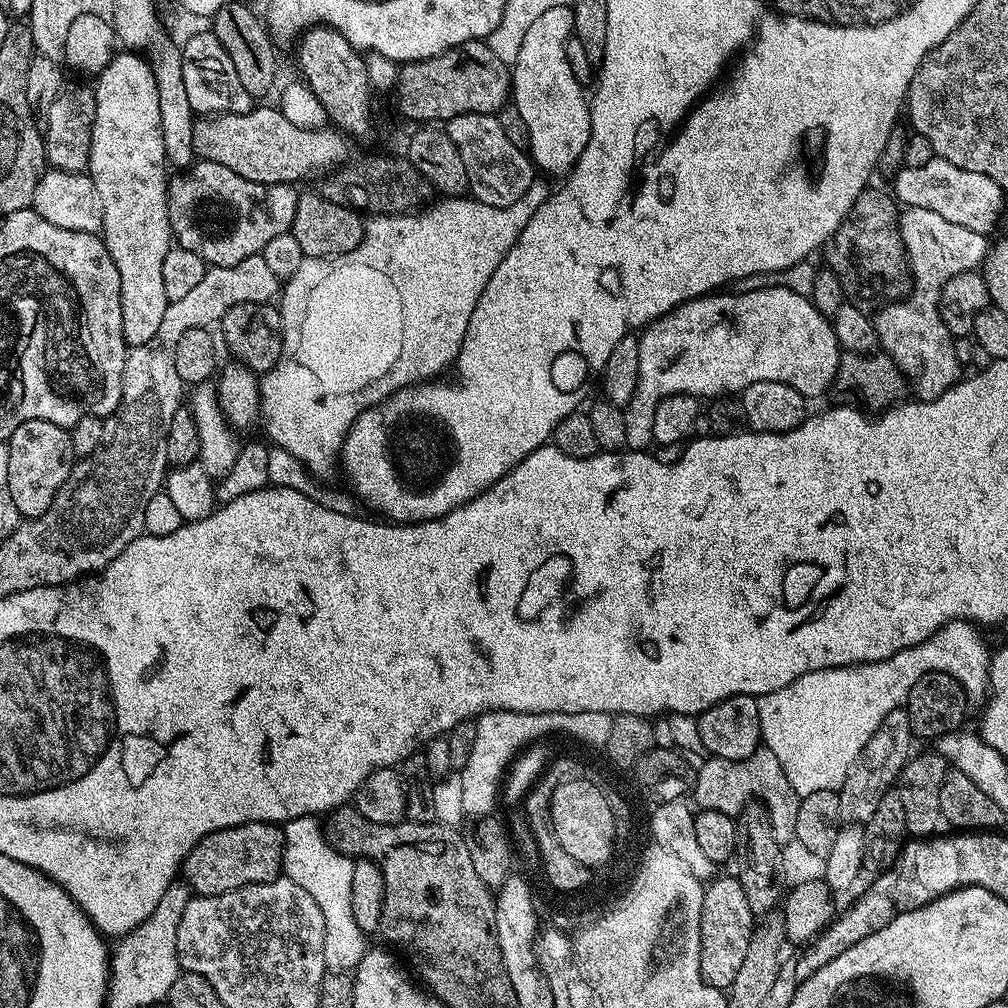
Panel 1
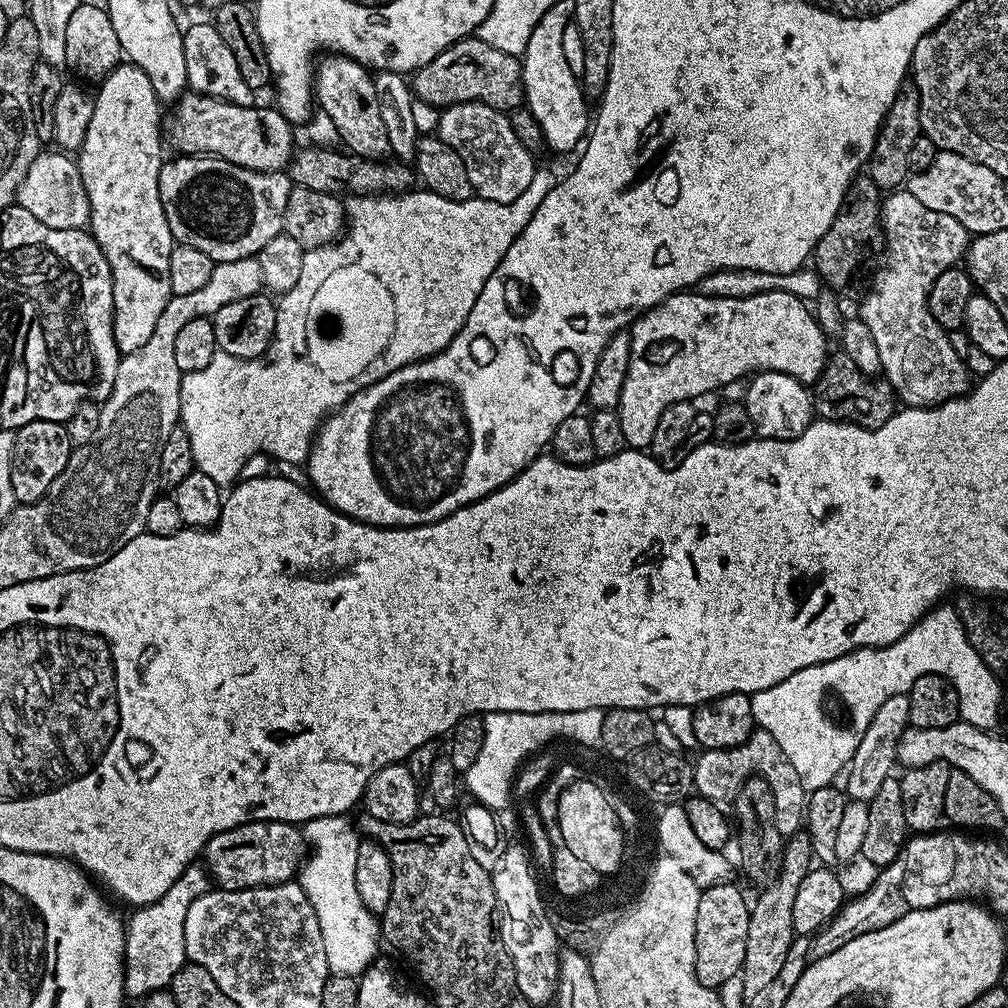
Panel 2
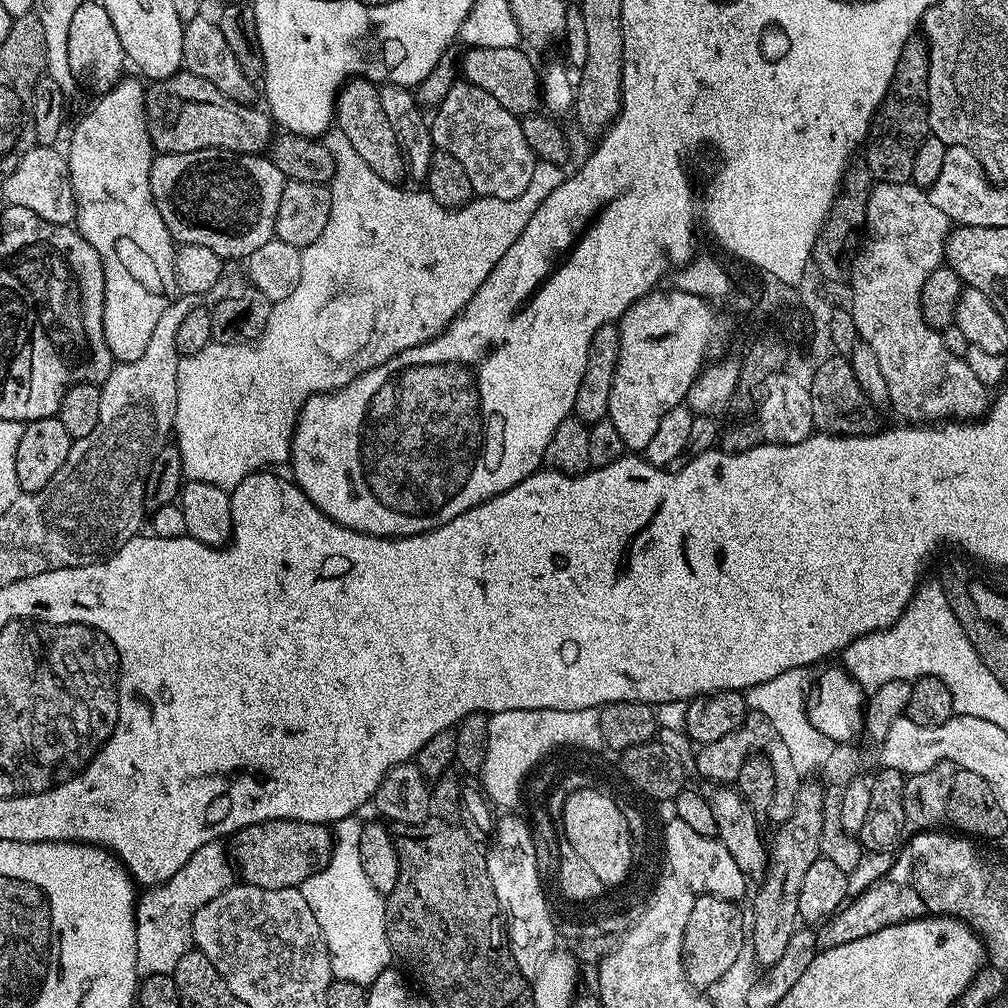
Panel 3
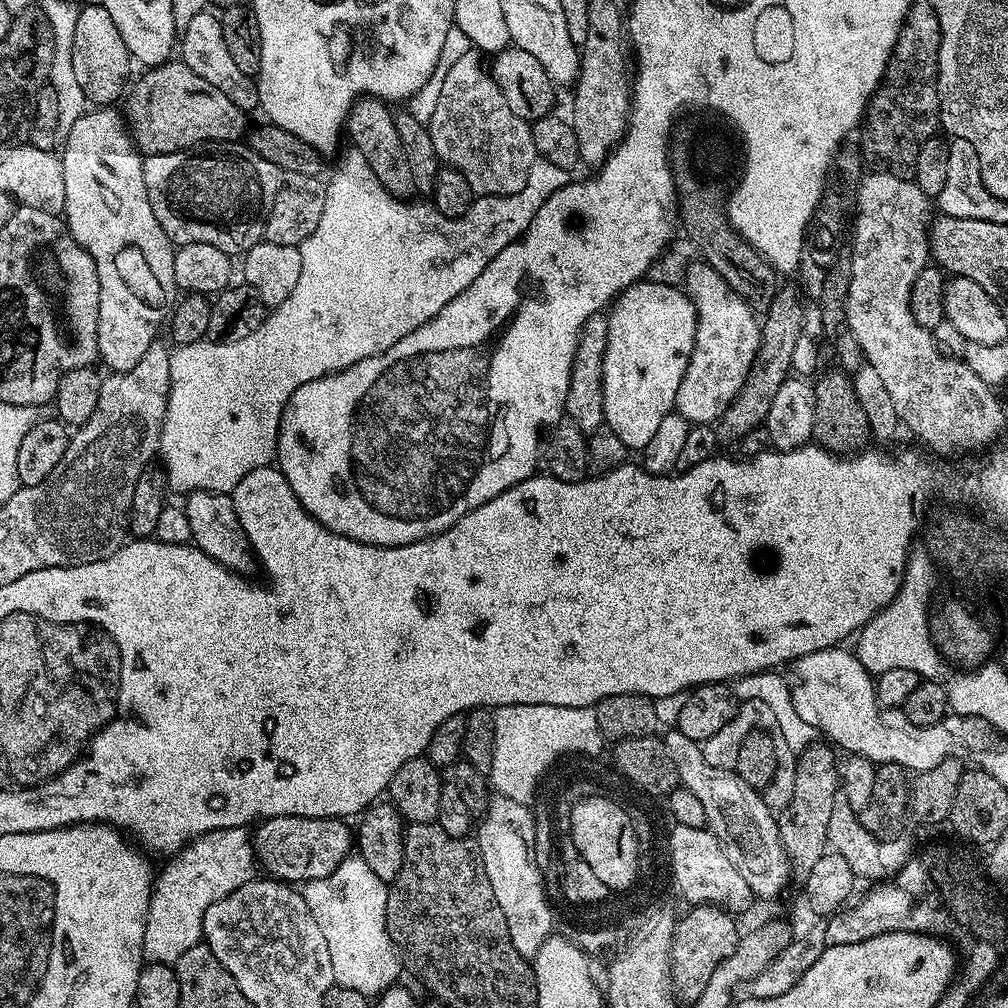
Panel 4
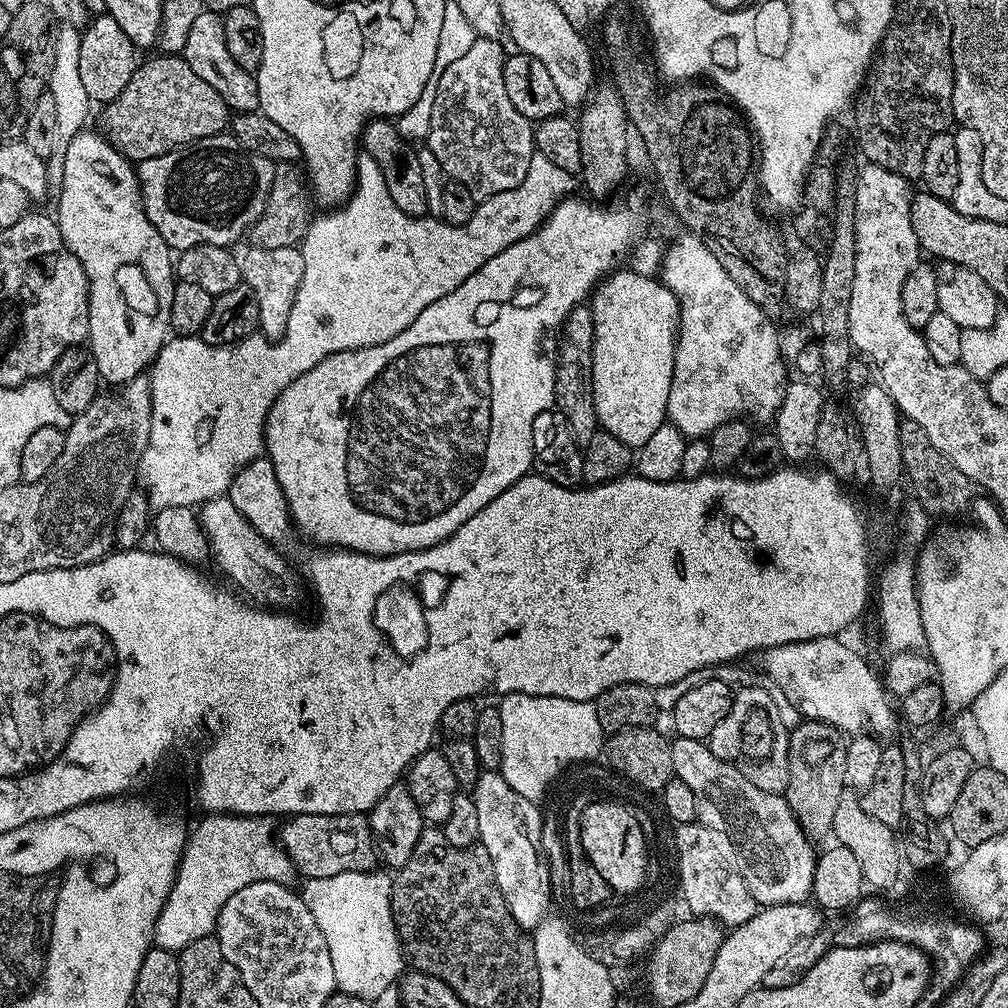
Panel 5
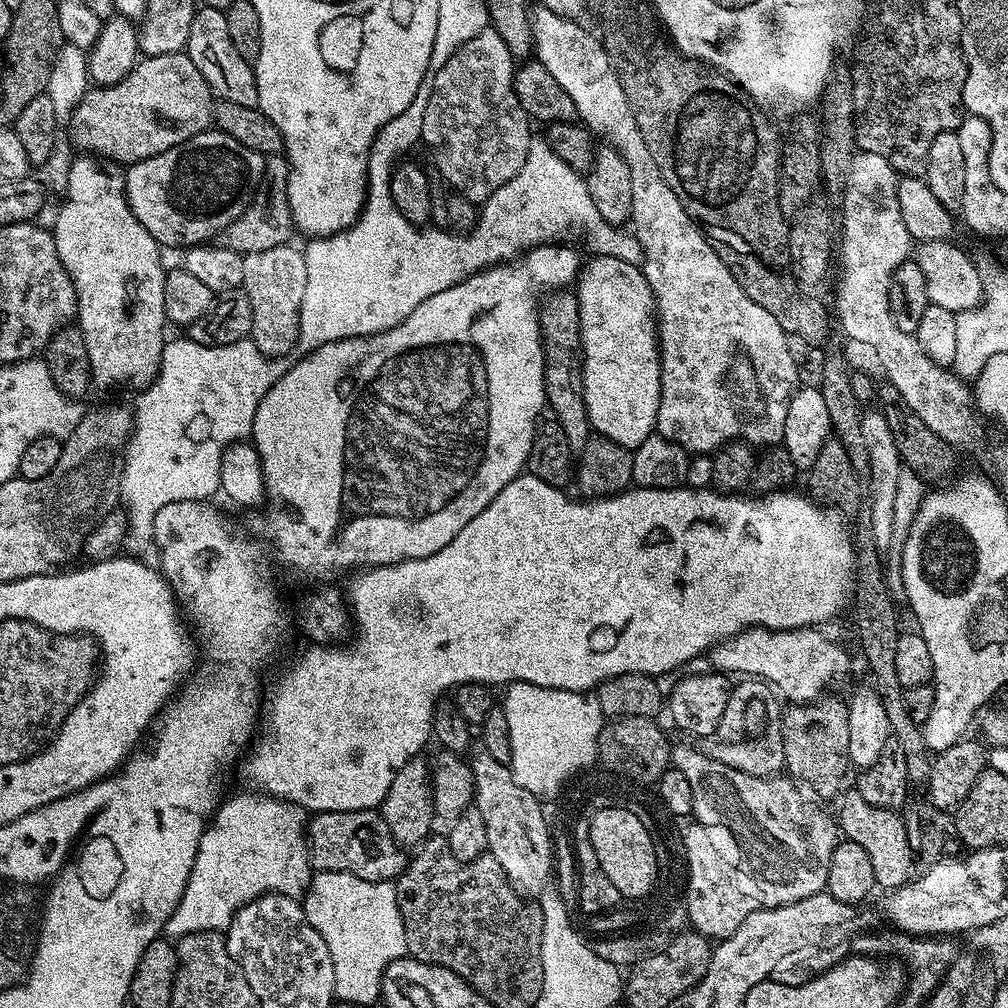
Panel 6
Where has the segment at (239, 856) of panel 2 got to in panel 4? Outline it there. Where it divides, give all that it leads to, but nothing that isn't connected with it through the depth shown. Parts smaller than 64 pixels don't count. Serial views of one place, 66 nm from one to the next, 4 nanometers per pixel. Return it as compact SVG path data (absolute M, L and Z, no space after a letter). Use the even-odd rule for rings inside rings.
M269 816L254 828L256 859L269 877L281 882L307 882L326 878L348 859L354 848L354 832L340 818L319 816Z

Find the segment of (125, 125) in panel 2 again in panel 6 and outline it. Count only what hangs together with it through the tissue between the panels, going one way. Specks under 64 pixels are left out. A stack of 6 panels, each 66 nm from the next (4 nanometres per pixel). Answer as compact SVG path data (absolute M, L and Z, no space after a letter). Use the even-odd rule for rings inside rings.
M80 154L70 166L68 201L58 207L58 222L51 228L58 258L70 274L76 291L78 327L86 338L86 354L90 354L92 383L100 388L136 388L143 390L160 373L160 359L166 343L164 328L164 273L166 264L160 261L161 245L134 218L124 193L125 169L105 162L99 156Z

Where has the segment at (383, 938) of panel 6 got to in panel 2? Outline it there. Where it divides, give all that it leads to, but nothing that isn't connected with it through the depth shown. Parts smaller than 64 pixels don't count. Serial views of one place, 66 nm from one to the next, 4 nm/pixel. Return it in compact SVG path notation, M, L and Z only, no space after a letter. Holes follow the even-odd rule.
M347 815L323 816L303 825L305 841L320 841L300 865L298 883L310 906L314 906L314 914L318 914L329 973L333 976L359 978L377 959L376 951L382 945L382 933L377 913L369 910L362 902L354 882L354 862L358 862L358 846L362 836L357 825L353 821L351 824L348 819Z

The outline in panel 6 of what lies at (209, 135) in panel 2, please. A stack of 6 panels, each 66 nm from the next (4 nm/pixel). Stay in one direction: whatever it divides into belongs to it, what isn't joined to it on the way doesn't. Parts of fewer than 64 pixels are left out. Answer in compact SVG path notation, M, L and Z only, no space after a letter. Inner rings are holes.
M187 51L174 54L146 56L120 82L104 87L89 87L80 104L67 121L71 147L84 154L99 156L121 166L137 164L154 154L162 154L198 134L209 131L214 124L214 93L212 87L198 74L198 66L190 62Z

